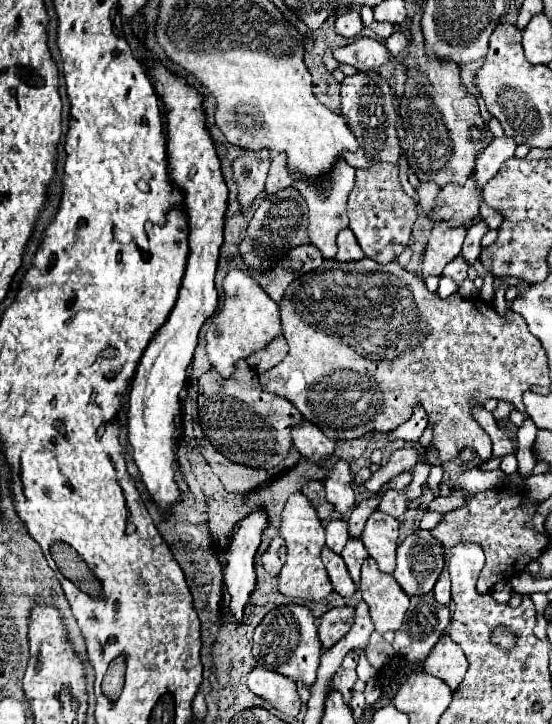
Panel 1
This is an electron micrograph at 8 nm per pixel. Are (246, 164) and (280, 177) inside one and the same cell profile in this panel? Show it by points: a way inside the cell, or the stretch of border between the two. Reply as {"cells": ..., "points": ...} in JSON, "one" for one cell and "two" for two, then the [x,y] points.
{"cells":"two","points":[[265,190],[265,181],[271,164],[272,154]]}

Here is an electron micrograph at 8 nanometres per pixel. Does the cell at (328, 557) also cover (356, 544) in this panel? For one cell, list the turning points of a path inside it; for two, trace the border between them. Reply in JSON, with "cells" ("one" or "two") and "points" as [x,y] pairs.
{"cells":"two","points":[[341,554],[342,558],[344,559],[344,562],[346,563],[347,571],[349,571],[351,579],[355,582],[355,585],[358,586]]}

